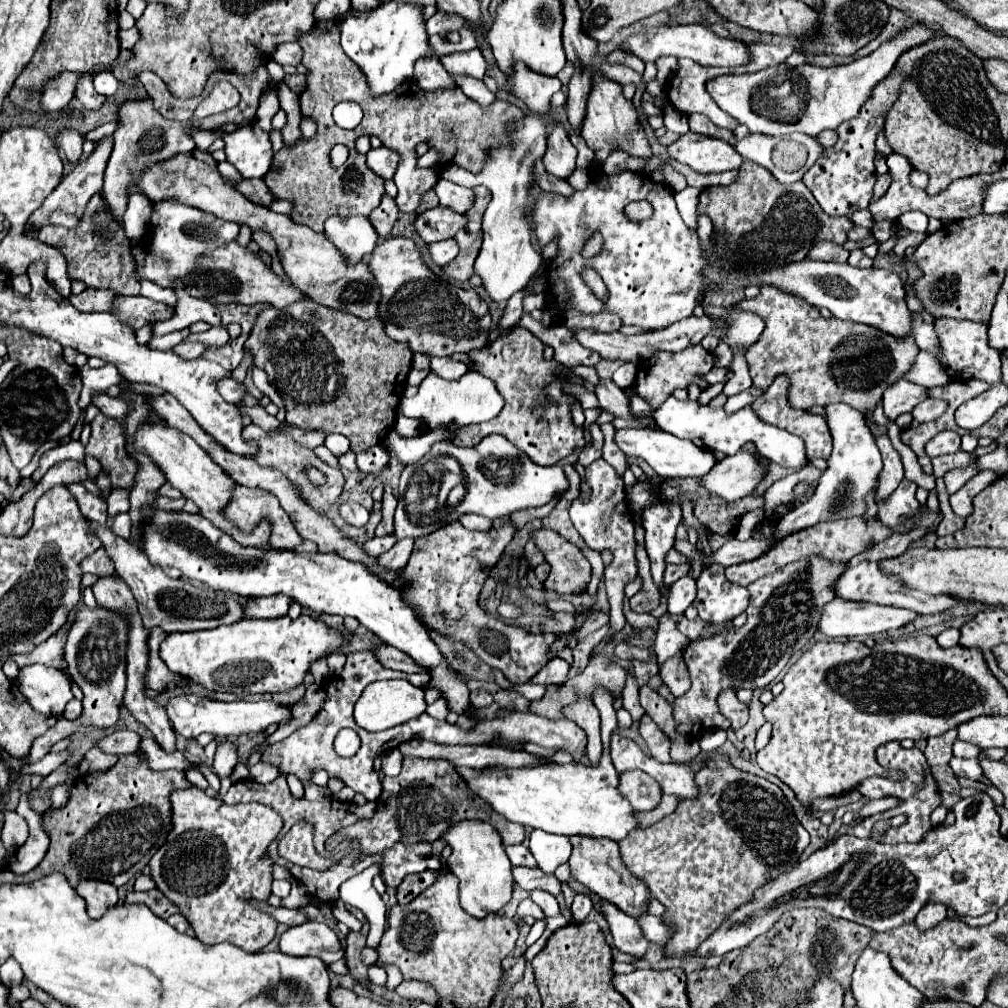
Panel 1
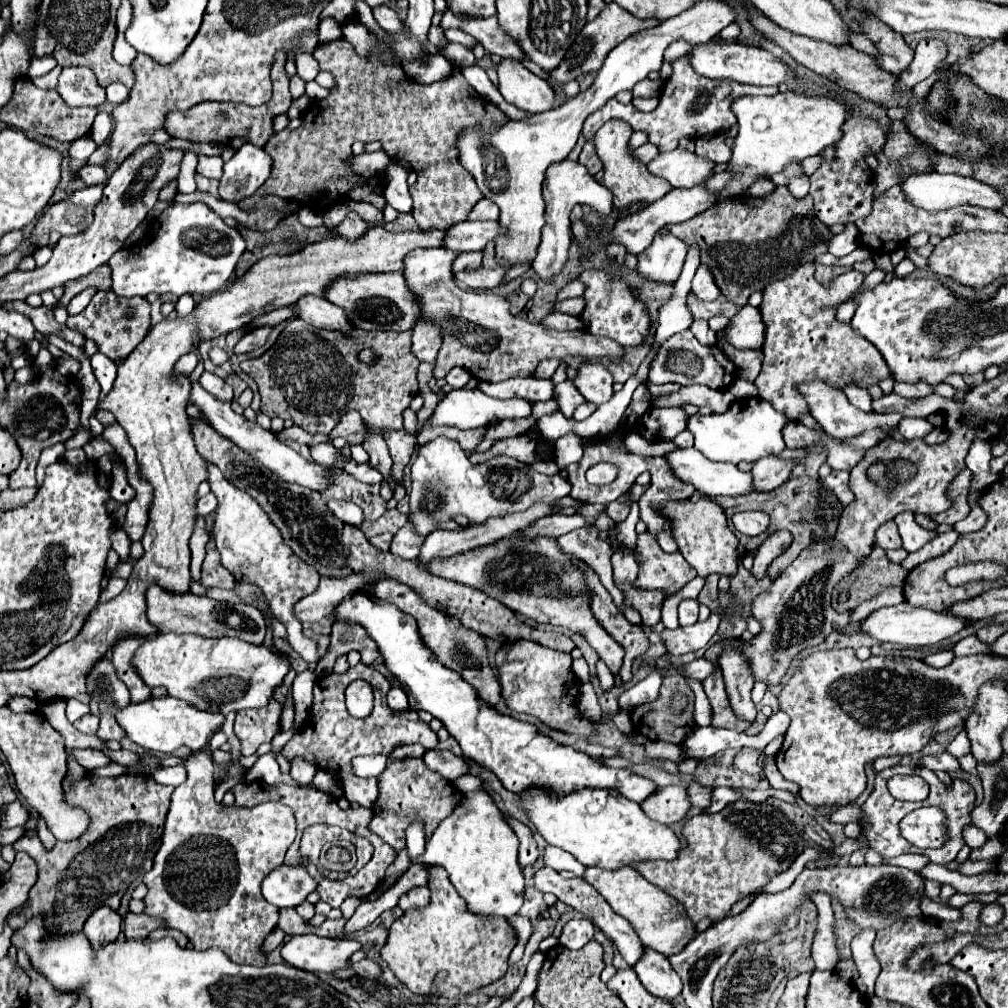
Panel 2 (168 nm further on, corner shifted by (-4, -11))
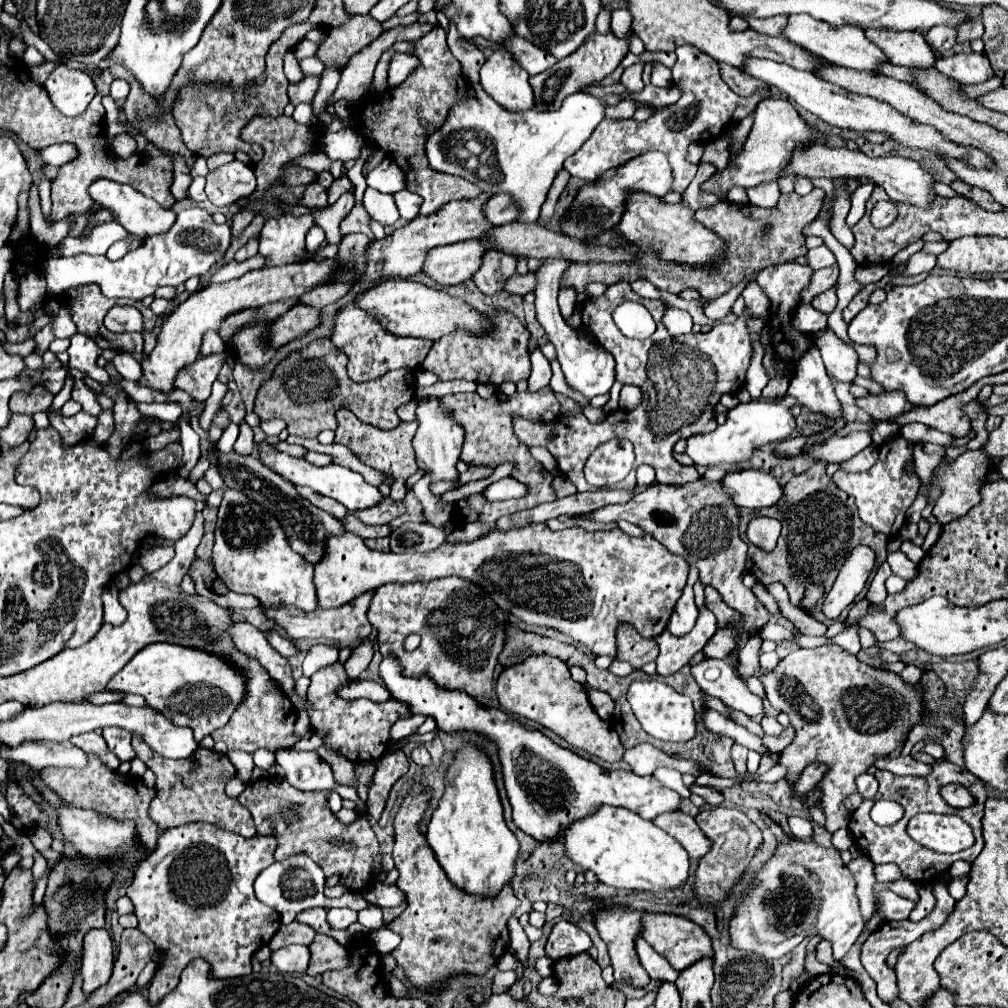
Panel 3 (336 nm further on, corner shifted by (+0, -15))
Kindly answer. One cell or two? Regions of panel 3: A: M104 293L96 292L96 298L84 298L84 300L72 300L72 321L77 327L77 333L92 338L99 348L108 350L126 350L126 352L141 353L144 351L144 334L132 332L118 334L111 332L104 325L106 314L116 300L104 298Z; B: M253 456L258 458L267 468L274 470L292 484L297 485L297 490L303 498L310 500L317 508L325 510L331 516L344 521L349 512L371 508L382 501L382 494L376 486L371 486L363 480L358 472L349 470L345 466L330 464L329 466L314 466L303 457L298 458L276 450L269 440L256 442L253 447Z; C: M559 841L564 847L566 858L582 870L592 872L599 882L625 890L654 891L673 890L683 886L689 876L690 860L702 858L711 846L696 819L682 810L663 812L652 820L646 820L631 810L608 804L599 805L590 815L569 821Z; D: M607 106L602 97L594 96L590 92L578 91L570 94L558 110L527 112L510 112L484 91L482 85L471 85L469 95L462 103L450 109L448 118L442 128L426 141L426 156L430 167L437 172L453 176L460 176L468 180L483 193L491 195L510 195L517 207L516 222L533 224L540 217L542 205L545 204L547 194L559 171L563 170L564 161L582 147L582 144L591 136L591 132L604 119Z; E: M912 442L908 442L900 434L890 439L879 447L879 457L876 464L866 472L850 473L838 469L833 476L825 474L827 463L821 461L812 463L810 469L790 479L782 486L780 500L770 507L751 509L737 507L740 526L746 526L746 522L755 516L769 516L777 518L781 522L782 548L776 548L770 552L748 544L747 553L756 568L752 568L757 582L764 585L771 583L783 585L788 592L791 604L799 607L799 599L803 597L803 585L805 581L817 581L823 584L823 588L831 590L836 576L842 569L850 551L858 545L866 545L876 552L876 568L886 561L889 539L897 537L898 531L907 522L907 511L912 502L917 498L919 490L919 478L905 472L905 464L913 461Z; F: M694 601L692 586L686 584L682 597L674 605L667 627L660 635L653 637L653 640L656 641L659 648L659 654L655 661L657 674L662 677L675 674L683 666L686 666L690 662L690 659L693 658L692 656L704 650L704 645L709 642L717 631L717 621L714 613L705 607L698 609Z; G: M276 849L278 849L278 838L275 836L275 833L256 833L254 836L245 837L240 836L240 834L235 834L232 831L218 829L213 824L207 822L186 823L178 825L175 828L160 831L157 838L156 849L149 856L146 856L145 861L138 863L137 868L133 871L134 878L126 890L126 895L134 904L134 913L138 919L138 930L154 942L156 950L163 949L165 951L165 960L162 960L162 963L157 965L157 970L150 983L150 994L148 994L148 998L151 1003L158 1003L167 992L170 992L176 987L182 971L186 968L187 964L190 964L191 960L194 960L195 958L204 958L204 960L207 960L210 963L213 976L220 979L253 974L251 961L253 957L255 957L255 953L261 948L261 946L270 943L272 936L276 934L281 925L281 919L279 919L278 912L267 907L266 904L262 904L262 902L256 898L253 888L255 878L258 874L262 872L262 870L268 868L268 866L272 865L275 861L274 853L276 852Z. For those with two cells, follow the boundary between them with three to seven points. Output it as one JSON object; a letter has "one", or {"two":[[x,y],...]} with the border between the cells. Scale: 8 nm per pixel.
{"A":"one","B":{"two":[[297,487],[307,486],[321,495],[333,497],[349,511]]},"C":{"two":[[650,822],[671,835],[688,854],[690,859]]},"D":"one","E":{"two":[[830,477],[853,500],[858,517],[875,530],[882,531],[890,537]]},"F":{"two":[[699,609],[695,624],[683,635],[677,636],[665,629]]},"G":"one"}

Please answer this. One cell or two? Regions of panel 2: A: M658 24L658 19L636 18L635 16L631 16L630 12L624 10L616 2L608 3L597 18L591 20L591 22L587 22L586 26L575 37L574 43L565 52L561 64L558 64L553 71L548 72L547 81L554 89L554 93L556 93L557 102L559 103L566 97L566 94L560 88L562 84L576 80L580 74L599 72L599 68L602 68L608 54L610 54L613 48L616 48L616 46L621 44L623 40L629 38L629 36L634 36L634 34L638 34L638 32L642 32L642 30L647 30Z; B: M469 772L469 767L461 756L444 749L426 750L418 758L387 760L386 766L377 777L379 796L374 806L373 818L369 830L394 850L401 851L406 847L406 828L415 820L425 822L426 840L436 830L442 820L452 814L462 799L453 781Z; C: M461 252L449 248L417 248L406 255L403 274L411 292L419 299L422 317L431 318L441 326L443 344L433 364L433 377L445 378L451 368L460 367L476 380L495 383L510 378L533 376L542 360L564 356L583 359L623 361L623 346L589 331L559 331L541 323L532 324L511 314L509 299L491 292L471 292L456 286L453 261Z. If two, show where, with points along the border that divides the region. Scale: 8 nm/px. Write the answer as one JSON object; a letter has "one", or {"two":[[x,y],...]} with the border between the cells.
{"A":"one","B":{"two":[[421,756],[431,769],[452,783]]},"C":"one"}

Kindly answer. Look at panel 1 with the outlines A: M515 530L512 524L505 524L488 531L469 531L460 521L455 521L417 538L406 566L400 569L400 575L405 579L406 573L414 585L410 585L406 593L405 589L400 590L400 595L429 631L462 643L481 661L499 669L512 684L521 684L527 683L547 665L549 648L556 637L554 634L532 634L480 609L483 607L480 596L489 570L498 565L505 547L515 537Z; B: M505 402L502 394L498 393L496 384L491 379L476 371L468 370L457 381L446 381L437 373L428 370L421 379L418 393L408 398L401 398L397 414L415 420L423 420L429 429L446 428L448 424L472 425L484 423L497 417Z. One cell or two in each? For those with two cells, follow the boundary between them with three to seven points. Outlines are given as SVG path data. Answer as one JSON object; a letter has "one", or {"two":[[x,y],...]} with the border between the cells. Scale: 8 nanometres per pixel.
{"A":"one","B":"one"}

